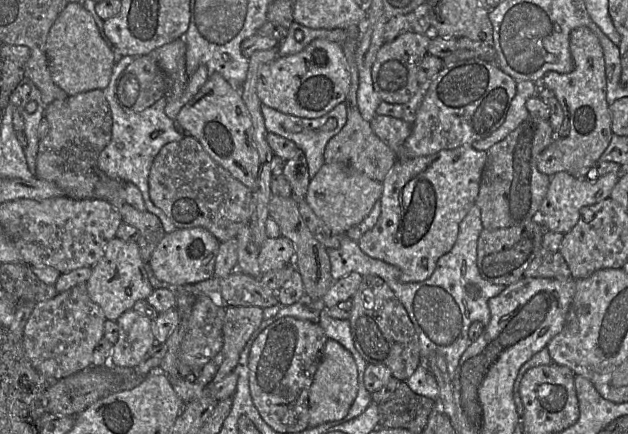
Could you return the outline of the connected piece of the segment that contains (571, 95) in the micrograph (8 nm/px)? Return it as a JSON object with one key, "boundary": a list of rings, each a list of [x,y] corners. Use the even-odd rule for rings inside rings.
{"boundary":[[[587,27],[575,28],[569,37],[570,53],[574,61],[574,70],[570,73],[547,72],[542,78],[543,85],[553,91],[559,101],[564,119],[552,142],[539,154],[537,167],[540,172],[553,176],[558,172],[567,172],[573,176],[586,176],[588,170],[598,161],[608,147],[612,132],[612,116],[606,100],[606,73],[603,49],[597,36]]]}

